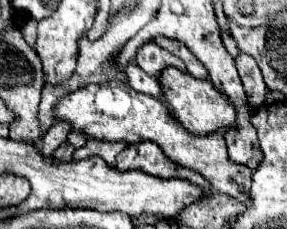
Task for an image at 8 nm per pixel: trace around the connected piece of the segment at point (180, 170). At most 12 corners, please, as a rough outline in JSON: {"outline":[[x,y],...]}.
{"outline":[[151,141],[127,145],[119,171],[147,171],[159,179],[191,179],[213,197],[211,183],[171,161]]}

